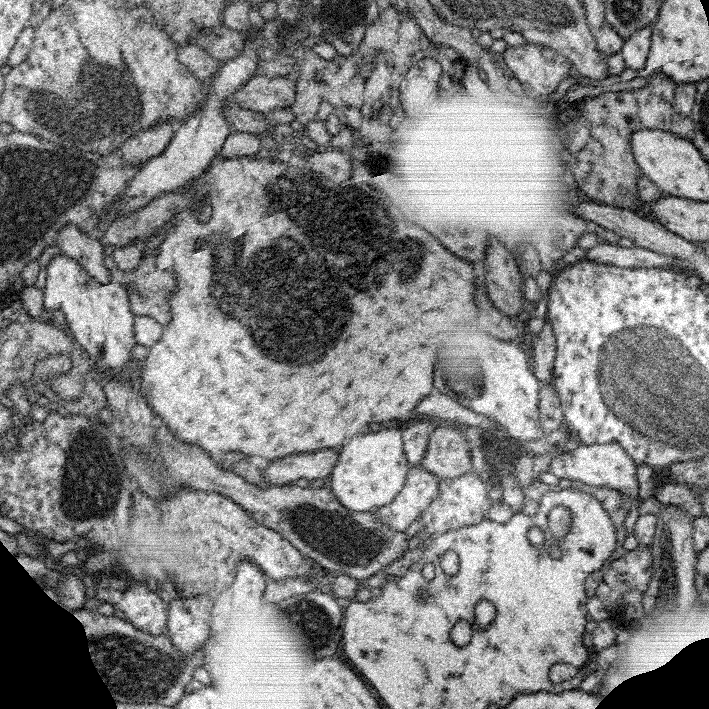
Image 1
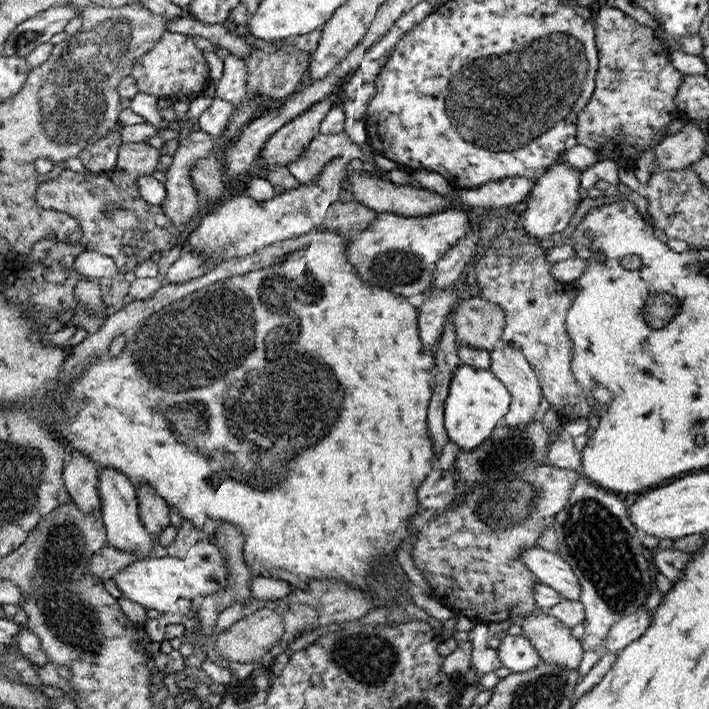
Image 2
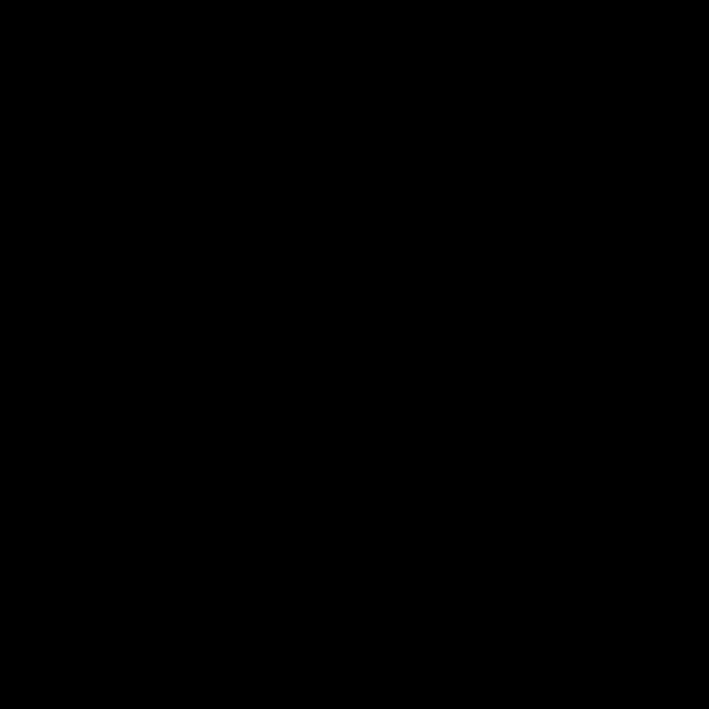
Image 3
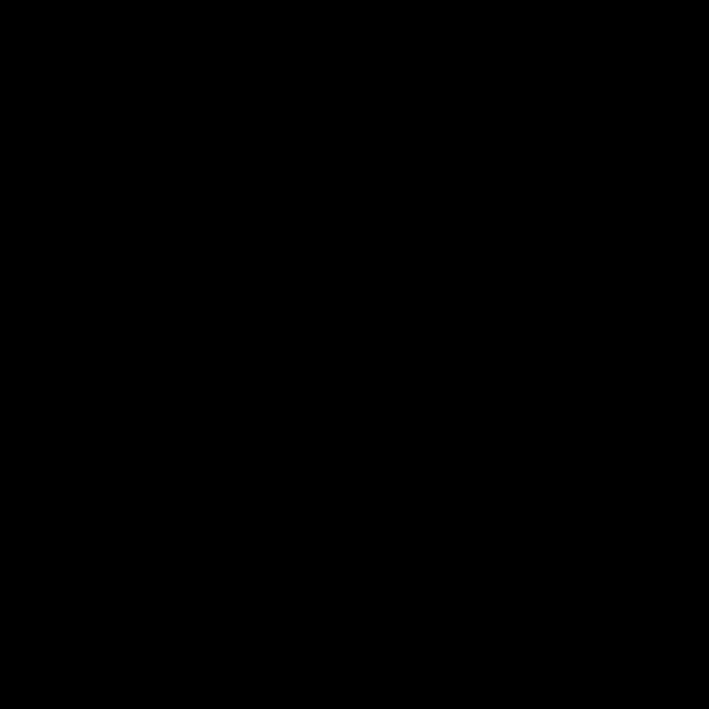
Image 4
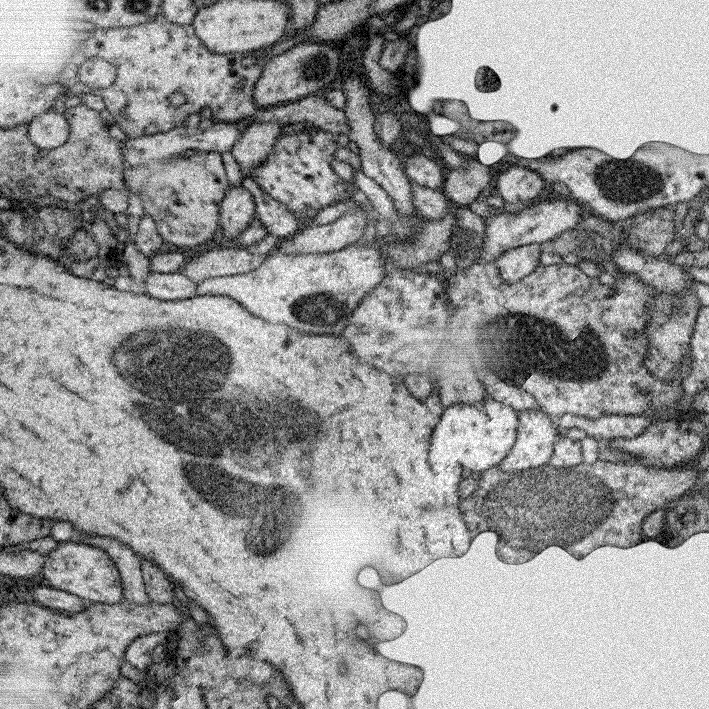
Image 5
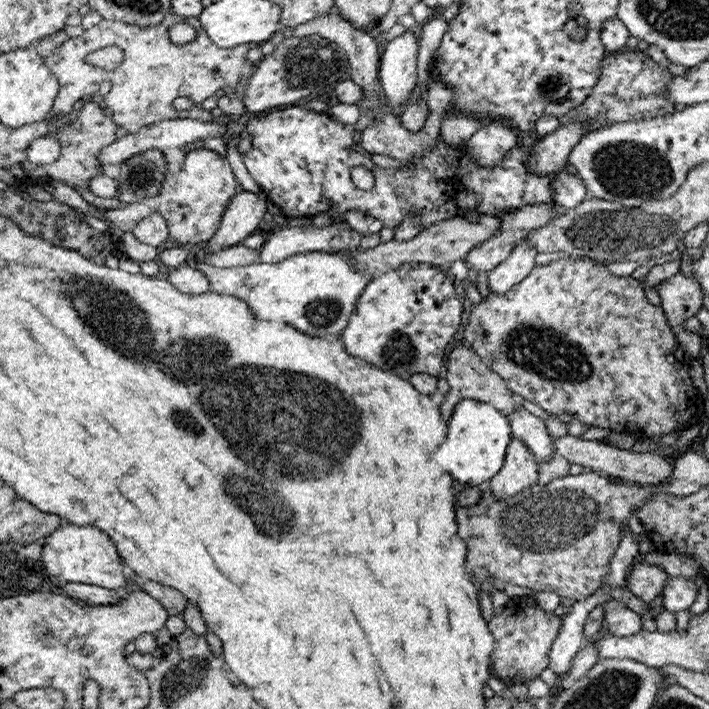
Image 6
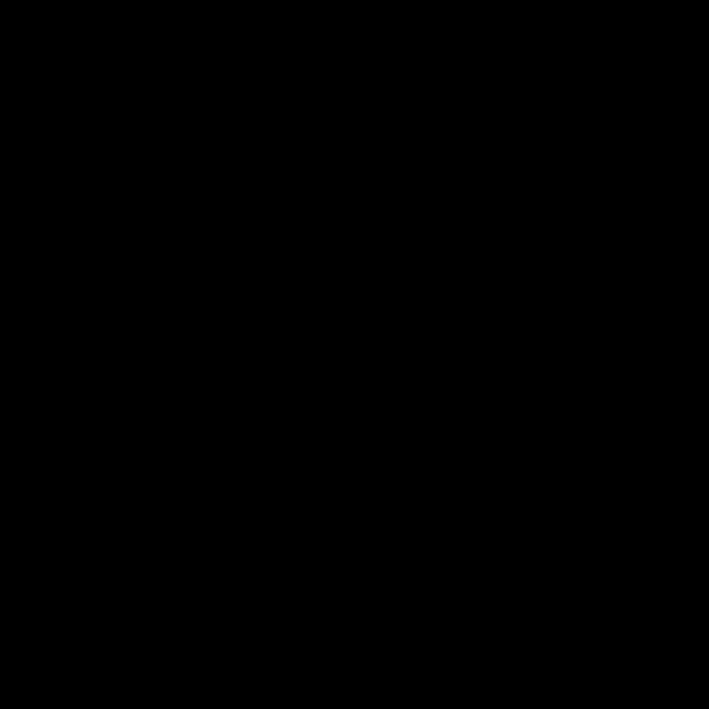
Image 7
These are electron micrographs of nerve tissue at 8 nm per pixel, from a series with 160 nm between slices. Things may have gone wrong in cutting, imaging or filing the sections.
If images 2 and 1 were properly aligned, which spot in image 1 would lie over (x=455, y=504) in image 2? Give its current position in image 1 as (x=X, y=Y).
(x=262, y=507)

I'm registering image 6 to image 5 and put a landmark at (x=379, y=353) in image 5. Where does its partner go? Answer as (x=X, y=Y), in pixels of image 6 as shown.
(x=388, y=345)

